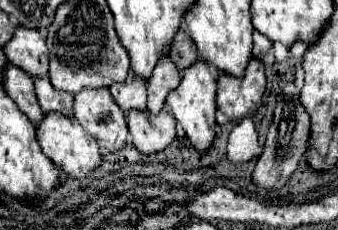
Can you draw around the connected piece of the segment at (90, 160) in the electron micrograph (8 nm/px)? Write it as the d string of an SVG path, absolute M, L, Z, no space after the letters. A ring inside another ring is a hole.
M56 111L44 113L44 119L40 123L36 123L36 139L42 147L42 151L54 163L62 165L62 169L70 177L82 177L88 171L92 171L94 167L98 167L100 161L102 161L102 153L100 153L96 141L94 141L94 137L90 137L90 133L86 133L82 129L82 125L78 125L78 121L62 115L62 113L56 113Z

